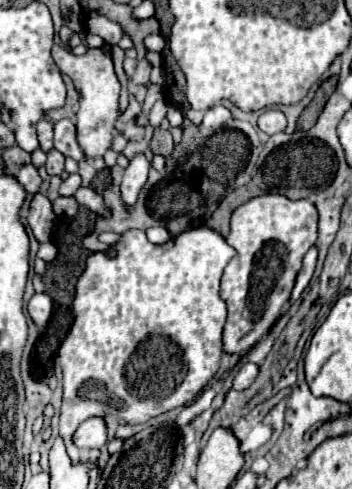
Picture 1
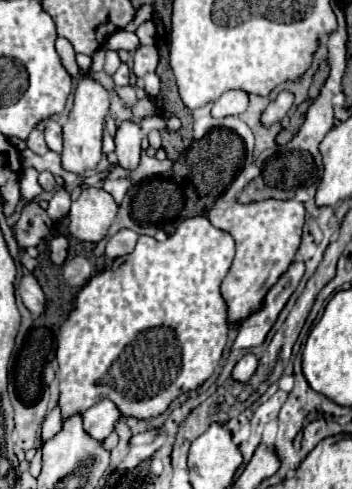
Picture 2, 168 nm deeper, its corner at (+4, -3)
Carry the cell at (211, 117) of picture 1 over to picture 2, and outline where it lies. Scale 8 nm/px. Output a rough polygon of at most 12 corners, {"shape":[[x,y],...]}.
{"shape":[[226,91],[212,105],[214,117],[240,115],[248,107],[246,91]]}

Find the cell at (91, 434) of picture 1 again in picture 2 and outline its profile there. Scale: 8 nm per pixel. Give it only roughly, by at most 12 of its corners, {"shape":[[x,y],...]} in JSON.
{"shape":[[102,399],[84,411],[84,429],[104,441],[120,419]]}

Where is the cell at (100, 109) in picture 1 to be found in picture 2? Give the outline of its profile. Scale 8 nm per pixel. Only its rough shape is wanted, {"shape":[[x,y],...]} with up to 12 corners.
{"shape":[[58,37],[62,65],[80,81],[62,125],[62,167],[84,173],[102,157],[110,95],[80,75],[74,47]]}

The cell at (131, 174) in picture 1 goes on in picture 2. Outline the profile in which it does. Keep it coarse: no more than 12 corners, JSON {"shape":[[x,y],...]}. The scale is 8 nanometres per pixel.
{"shape":[[118,125],[114,143],[118,165],[136,169],[144,125]]}

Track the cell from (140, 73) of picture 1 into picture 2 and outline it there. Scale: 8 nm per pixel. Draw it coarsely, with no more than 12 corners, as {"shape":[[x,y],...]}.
{"shape":[[138,45],[134,51],[134,73],[144,77],[158,65],[154,45]]}

